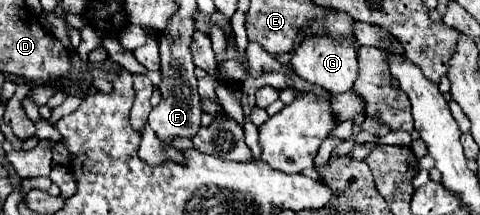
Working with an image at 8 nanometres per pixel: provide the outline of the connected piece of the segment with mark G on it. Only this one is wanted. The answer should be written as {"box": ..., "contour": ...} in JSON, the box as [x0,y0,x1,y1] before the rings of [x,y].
{"box":[291,34,359,96],"contour":[[[319,34],[319,38],[307,38],[307,42],[301,42],[291,58],[291,64],[299,78],[325,88],[333,96],[351,90],[359,72],[357,46],[351,46],[351,42],[335,42],[335,38],[327,38],[327,34]]]}

